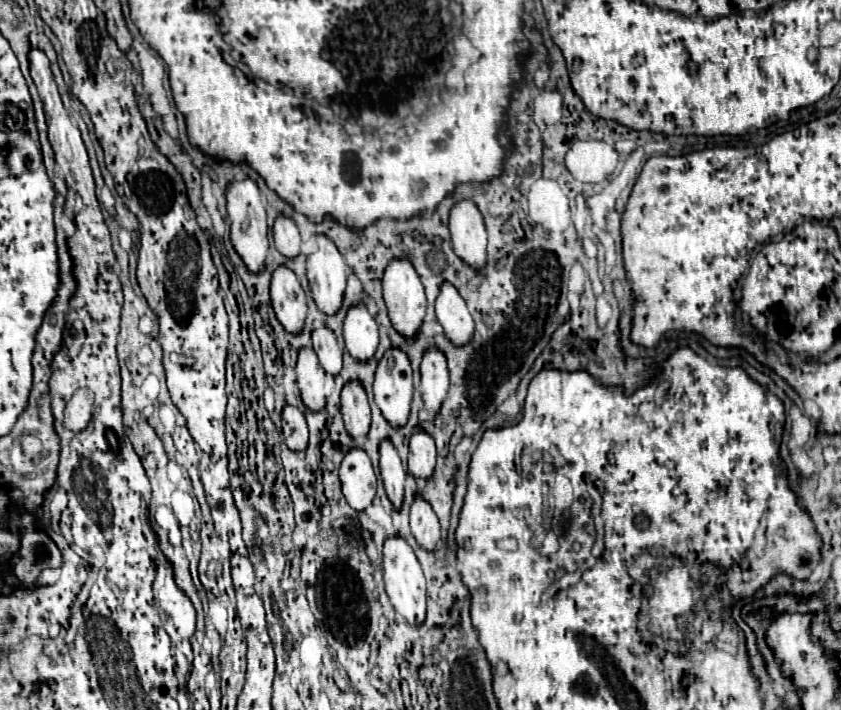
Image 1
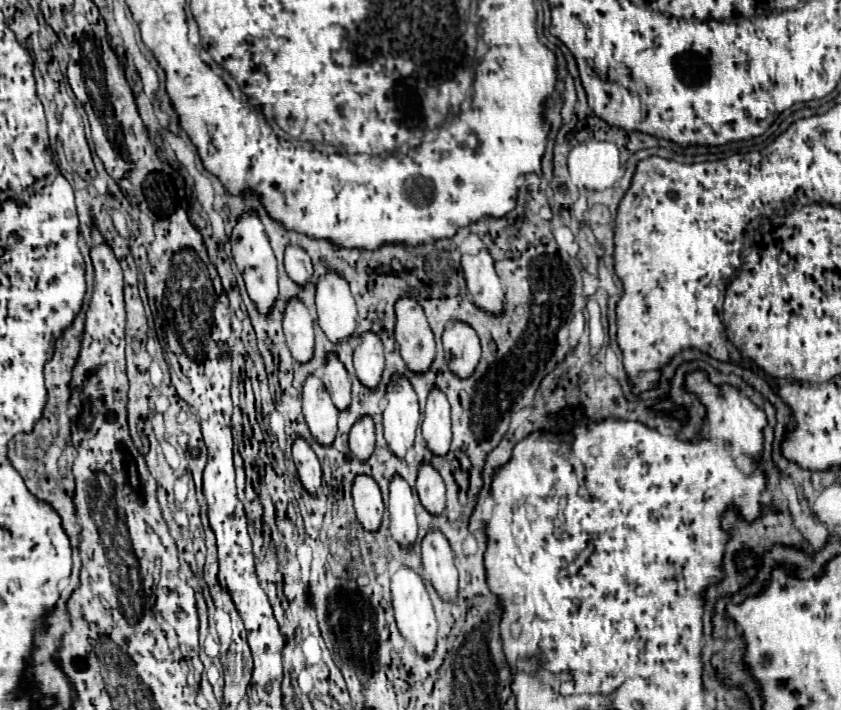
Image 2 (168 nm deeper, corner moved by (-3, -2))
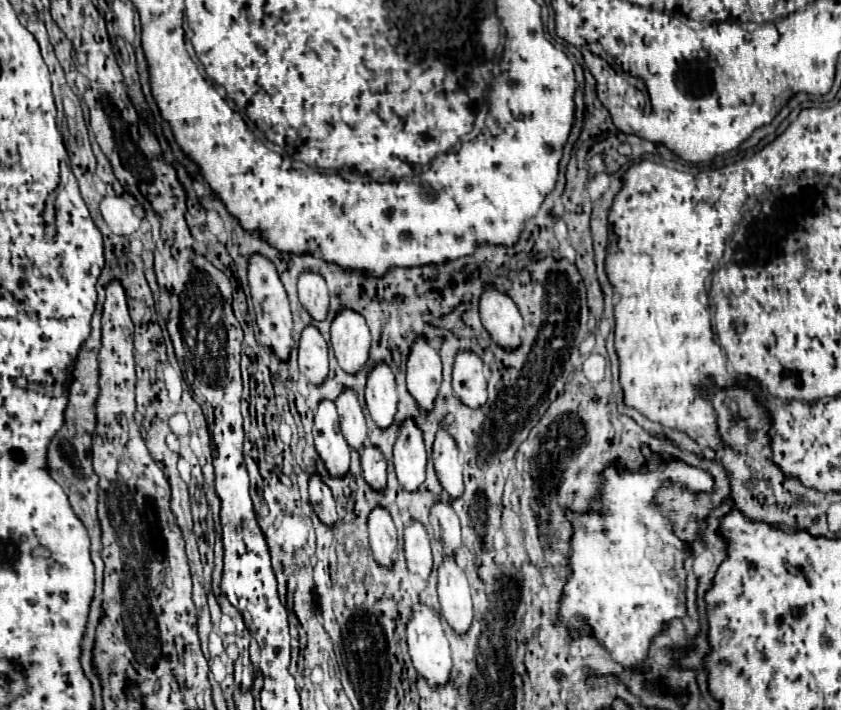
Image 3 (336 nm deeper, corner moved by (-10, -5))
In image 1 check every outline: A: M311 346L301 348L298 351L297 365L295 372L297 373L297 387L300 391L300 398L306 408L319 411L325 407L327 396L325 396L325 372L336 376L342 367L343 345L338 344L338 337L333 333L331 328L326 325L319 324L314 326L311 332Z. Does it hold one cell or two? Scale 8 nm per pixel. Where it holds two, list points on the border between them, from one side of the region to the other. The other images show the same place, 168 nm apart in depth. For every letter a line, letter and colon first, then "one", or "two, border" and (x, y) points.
A: two, border (311, 346), (318, 359), (318, 363), (326, 371)

